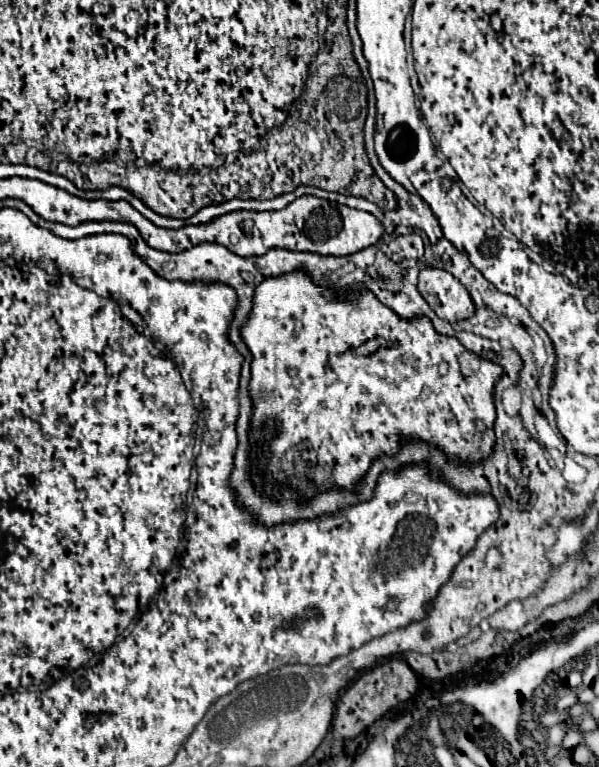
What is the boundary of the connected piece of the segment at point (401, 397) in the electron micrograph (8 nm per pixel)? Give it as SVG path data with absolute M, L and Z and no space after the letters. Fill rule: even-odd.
M289 273L289 277L277 277L277 281L263 281L257 287L253 313L249 315L245 329L241 329L241 335L253 353L249 383L251 397L255 399L253 427L259 427L263 421L277 427L277 437L273 437L271 445L265 447L265 471L271 481L291 483L303 499L333 485L351 491L369 471L375 457L383 453L393 455L399 449L403 435L441 445L441 449L453 453L453 457L473 455L473 459L485 459L489 457L489 449L493 449L493 385L497 383L497 377L501 377L501 367L483 359L477 375L463 377L457 361L457 353L463 351L463 345L455 337L441 337L431 321L401 321L391 309L385 309L373 293L357 293L357 301L333 301L325 297L317 285L309 285L301 273ZM363 329L373 333L371 339L377 337L377 329L401 329L401 341L397 343L391 339L391 349L381 347L381 351L371 357L351 355L351 347L359 347L367 341L363 339ZM335 357L353 358L337 364ZM373 371L377 371L375 389ZM479 423L487 427L483 435L477 435ZM289 453L291 457L303 457L303 463L291 463L291 469L279 475L277 455Z

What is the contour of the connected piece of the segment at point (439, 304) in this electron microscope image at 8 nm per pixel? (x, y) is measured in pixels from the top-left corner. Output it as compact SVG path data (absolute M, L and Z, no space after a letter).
M423 267L417 287L439 319L461 321L475 313L469 291L445 269Z

